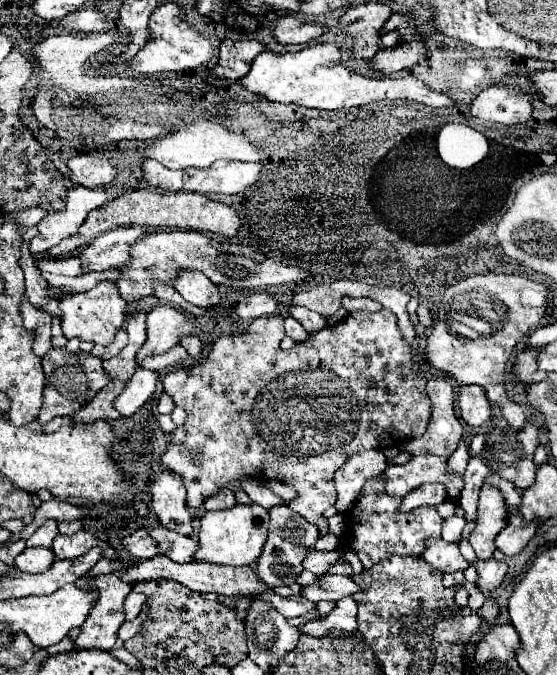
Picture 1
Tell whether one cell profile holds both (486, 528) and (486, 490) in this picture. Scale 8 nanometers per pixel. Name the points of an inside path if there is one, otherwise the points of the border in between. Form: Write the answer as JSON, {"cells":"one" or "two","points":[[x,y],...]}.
{"cells":"one","points":[[491,509]]}

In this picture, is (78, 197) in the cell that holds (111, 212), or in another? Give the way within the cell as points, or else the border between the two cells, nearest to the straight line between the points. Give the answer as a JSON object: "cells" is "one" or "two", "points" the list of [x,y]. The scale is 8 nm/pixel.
{"cells":"two","points":[[55,247],[65,238],[77,235],[81,224],[88,218],[90,211],[104,206],[107,202],[112,202],[123,194],[131,193],[133,190]]}

